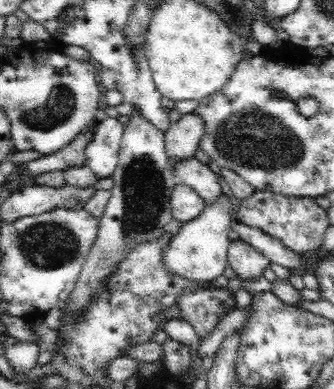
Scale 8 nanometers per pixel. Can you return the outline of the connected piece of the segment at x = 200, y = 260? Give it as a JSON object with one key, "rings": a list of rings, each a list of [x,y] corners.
{"rings":[[[223,191],[210,202],[205,203],[202,212],[182,223],[178,232],[172,235],[161,250],[162,266],[174,276],[195,280],[195,282],[213,281],[223,274],[227,263],[227,248],[230,242],[228,230],[232,220],[232,201]]]}

